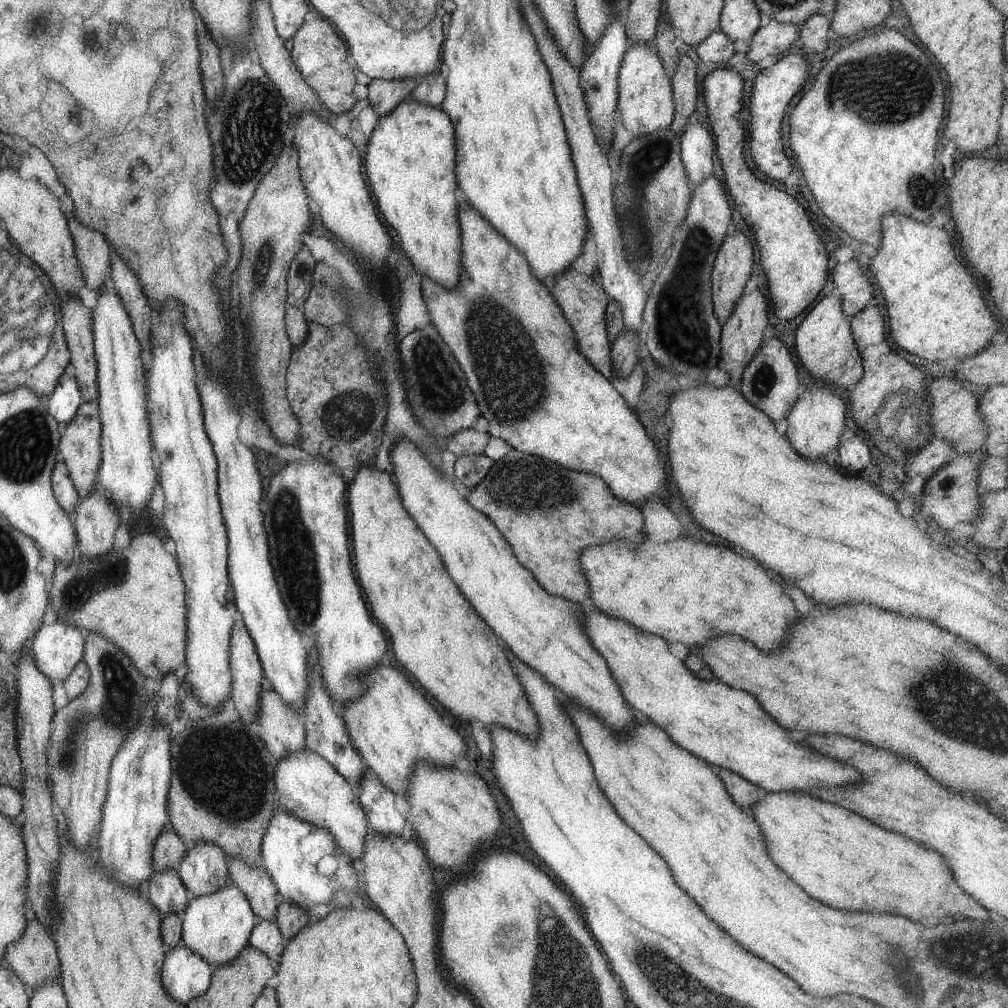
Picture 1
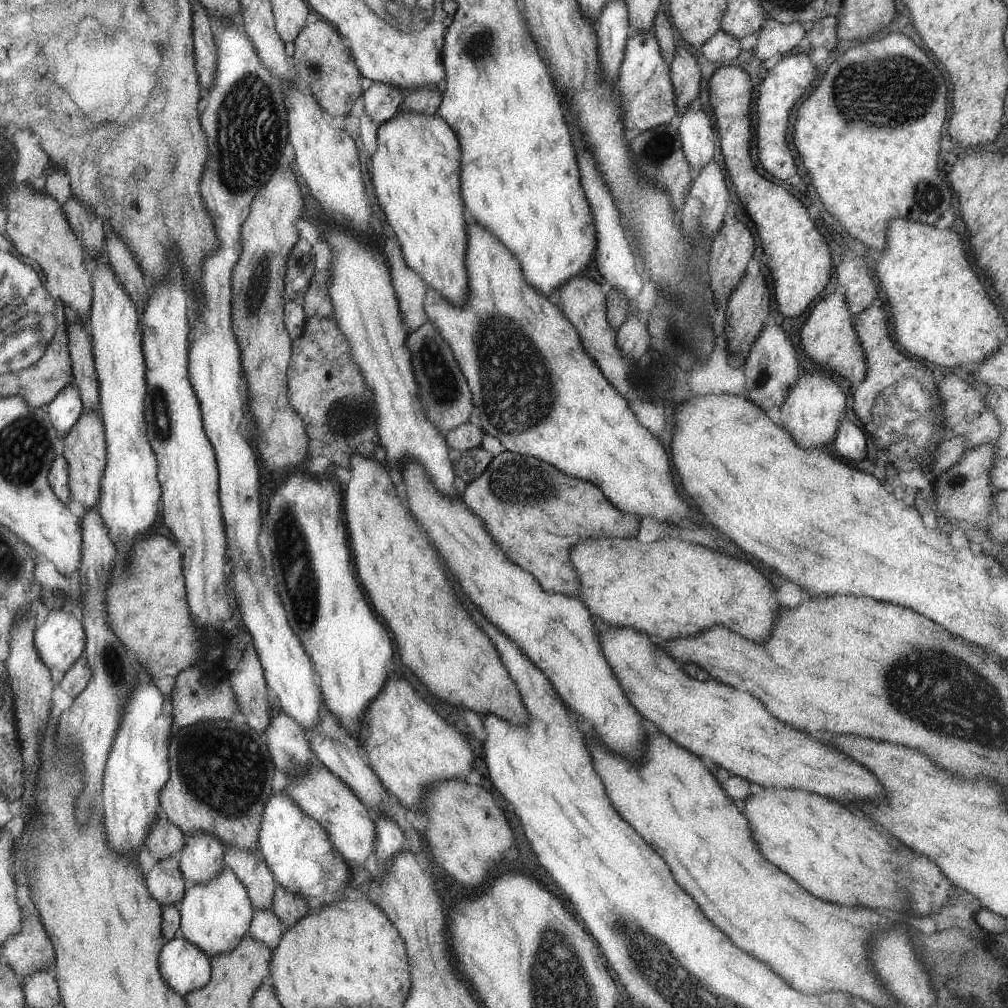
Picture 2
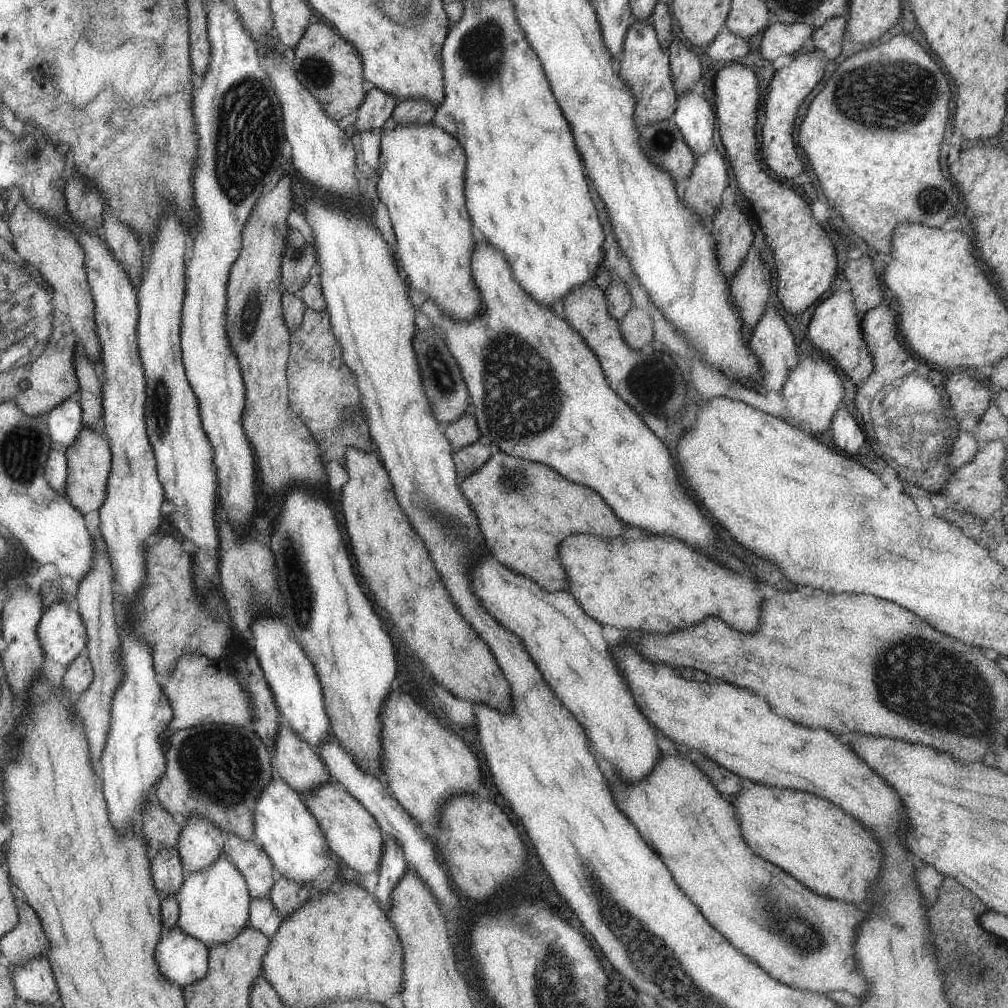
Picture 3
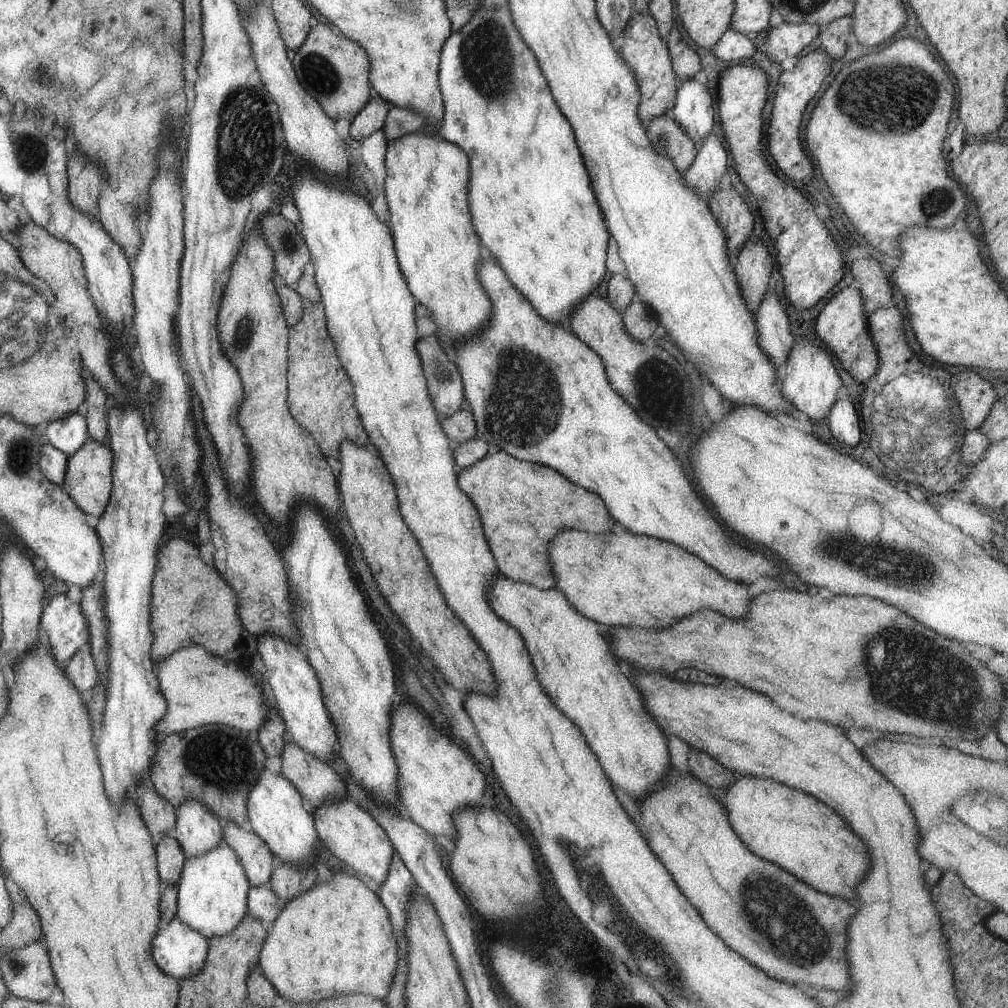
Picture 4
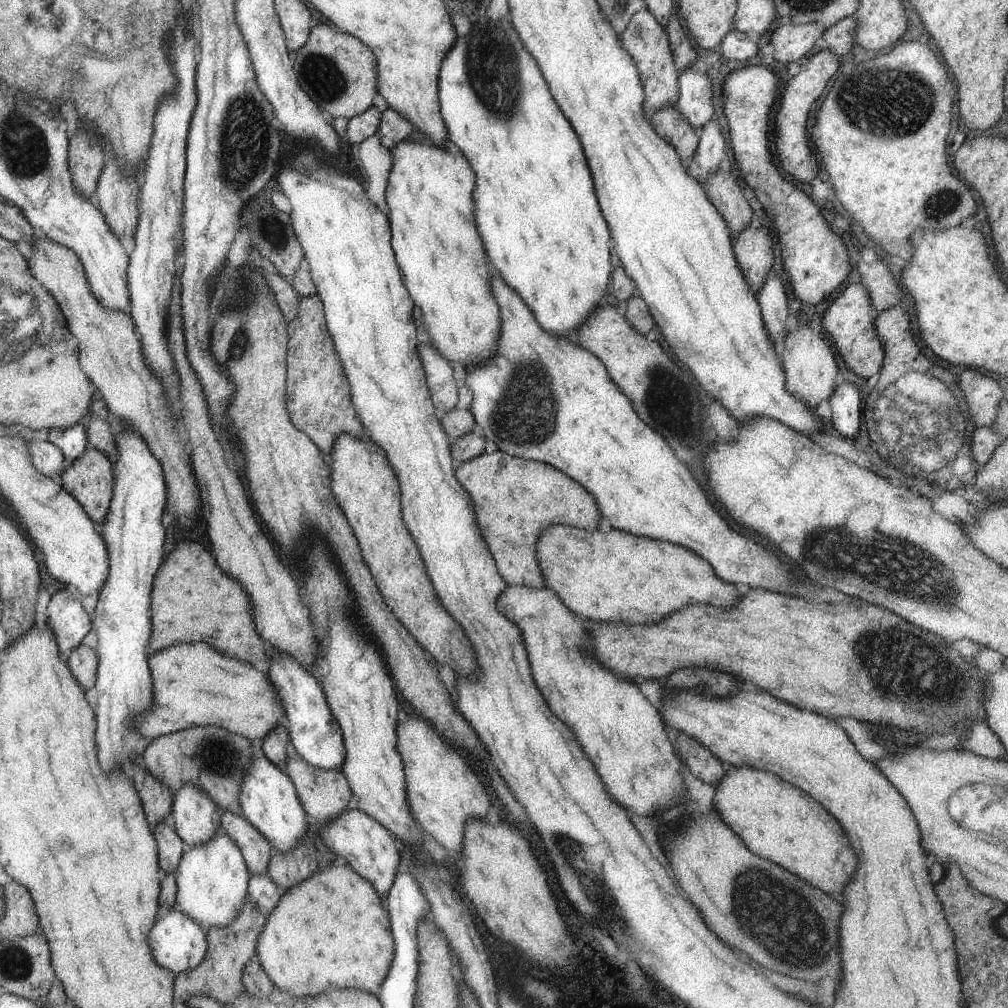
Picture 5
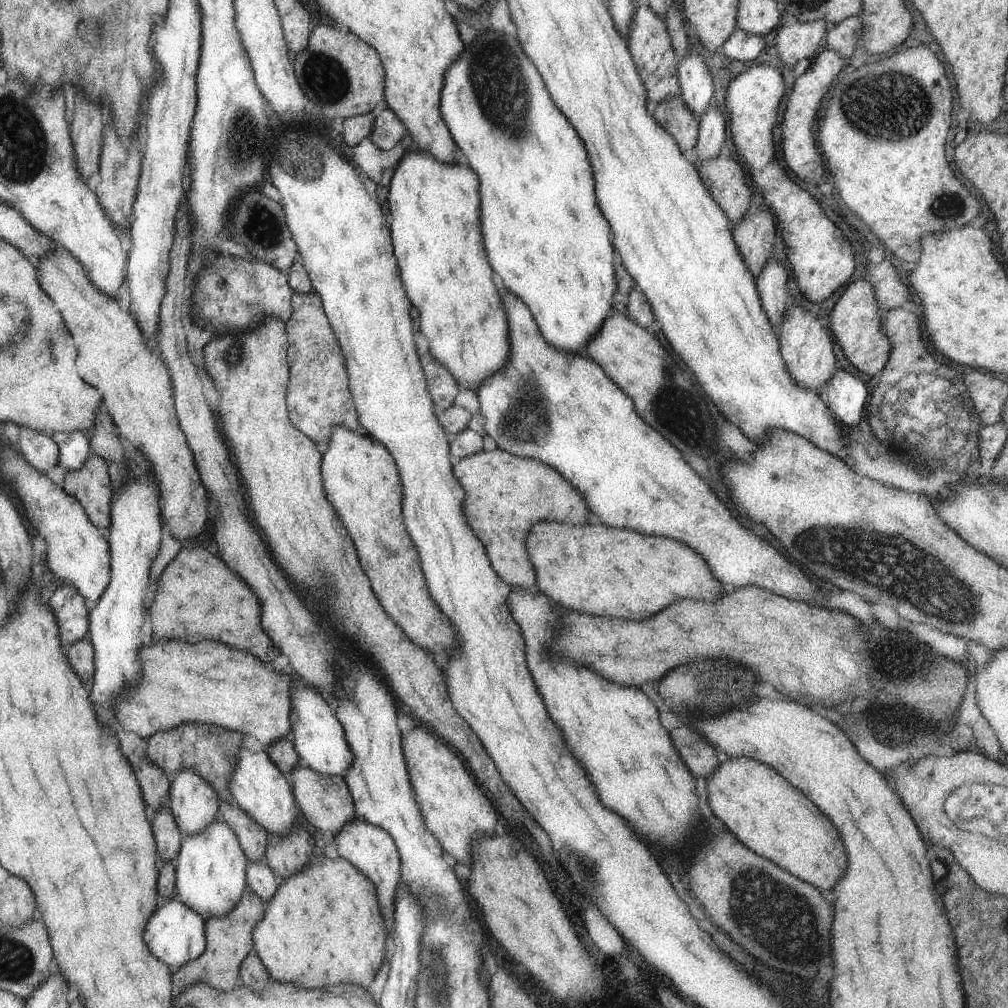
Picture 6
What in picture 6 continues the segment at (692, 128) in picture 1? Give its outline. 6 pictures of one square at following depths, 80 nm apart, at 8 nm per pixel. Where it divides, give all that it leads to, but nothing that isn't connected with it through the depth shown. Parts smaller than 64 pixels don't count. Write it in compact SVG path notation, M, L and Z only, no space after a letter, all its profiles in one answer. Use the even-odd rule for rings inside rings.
M690 52L680 61L677 77L681 88L680 98L699 122L714 103L712 76L704 58L697 52Z

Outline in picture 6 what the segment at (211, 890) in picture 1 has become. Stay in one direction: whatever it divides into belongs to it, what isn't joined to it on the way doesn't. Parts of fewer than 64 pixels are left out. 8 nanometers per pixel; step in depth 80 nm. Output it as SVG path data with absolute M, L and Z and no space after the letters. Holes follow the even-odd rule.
M188 769L172 778L173 786L165 806L172 811L184 836L197 835L218 820L221 799L208 780Z

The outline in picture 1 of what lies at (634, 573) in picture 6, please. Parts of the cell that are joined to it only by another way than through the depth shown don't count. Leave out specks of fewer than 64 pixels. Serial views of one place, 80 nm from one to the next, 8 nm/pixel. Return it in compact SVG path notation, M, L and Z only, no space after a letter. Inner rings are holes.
M690 538L664 544L652 544L650 540L634 544L615 540L588 545L582 551L582 570L591 588L590 606L614 618L622 618L640 630L666 638L670 646L676 642L686 648L700 648L720 634L731 634L750 640L764 652L774 652L786 642L790 626L800 618L800 612L786 596L784 588L774 582L754 558L742 558L734 550Z

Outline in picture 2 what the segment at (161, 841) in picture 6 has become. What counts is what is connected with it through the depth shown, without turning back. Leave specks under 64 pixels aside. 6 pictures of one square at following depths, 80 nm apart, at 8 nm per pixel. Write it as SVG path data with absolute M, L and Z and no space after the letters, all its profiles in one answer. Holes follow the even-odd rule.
M176 858L158 861L147 877L150 894L162 906L174 905L185 897L185 877Z

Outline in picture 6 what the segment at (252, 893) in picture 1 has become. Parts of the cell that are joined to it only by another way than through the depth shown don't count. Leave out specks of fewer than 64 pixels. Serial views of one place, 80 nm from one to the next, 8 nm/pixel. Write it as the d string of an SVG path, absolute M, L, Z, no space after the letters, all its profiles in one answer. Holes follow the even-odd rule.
M226 800L220 801L217 816L232 829L250 863L264 860L270 835L265 828L254 822L240 807L232 806Z

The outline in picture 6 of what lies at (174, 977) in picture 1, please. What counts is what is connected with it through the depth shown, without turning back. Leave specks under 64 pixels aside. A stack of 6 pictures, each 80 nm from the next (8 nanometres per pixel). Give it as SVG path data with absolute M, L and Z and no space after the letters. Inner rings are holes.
M172 898L164 906L160 906L149 918L146 925L146 942L150 942L150 950L168 966L183 967L205 953L208 941L205 938L205 918L193 908L186 906L182 900Z

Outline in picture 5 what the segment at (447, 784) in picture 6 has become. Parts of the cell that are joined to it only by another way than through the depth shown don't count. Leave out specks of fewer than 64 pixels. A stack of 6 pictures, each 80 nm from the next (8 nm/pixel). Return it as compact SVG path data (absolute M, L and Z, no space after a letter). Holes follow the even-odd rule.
M412 713L397 726L396 748L403 760L407 801L415 821L446 850L461 852L465 822L471 818L485 819L491 802L478 772L466 762L466 758L458 750L454 750L442 738L443 736L426 719L422 720L422 717Z

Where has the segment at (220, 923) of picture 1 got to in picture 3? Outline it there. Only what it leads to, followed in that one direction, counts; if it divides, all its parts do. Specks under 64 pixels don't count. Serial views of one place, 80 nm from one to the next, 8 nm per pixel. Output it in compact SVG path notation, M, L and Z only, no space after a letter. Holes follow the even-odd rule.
M223 854L208 869L186 875L177 894L179 919L177 926L207 947L225 945L249 924L252 898L240 871Z

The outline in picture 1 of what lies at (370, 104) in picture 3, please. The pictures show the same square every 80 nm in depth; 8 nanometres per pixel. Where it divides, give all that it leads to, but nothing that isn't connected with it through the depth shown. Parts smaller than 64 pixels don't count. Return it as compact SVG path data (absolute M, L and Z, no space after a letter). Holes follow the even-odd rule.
M372 79L369 83L368 100L374 107L378 116L385 115L402 99L411 96L413 88L417 85L417 79Z

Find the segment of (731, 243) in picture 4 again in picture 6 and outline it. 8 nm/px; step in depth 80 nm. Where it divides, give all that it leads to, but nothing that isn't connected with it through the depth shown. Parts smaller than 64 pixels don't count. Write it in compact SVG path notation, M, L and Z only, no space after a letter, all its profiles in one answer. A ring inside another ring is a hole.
M732 158L697 160L696 169L712 198L728 217L732 230L752 210L752 194L746 184L744 170Z

